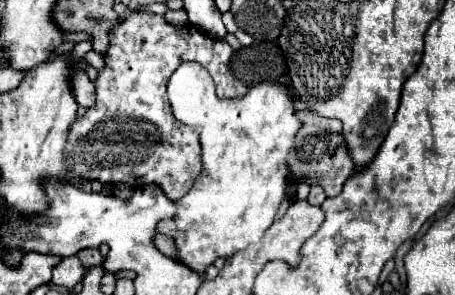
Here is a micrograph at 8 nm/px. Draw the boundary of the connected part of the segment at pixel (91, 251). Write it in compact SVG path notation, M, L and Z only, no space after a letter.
M86 248L86 250L80 250L78 258L80 258L80 262L84 264L84 268L100 266L100 264L104 262L104 258L102 258L102 254L100 254L98 248Z

